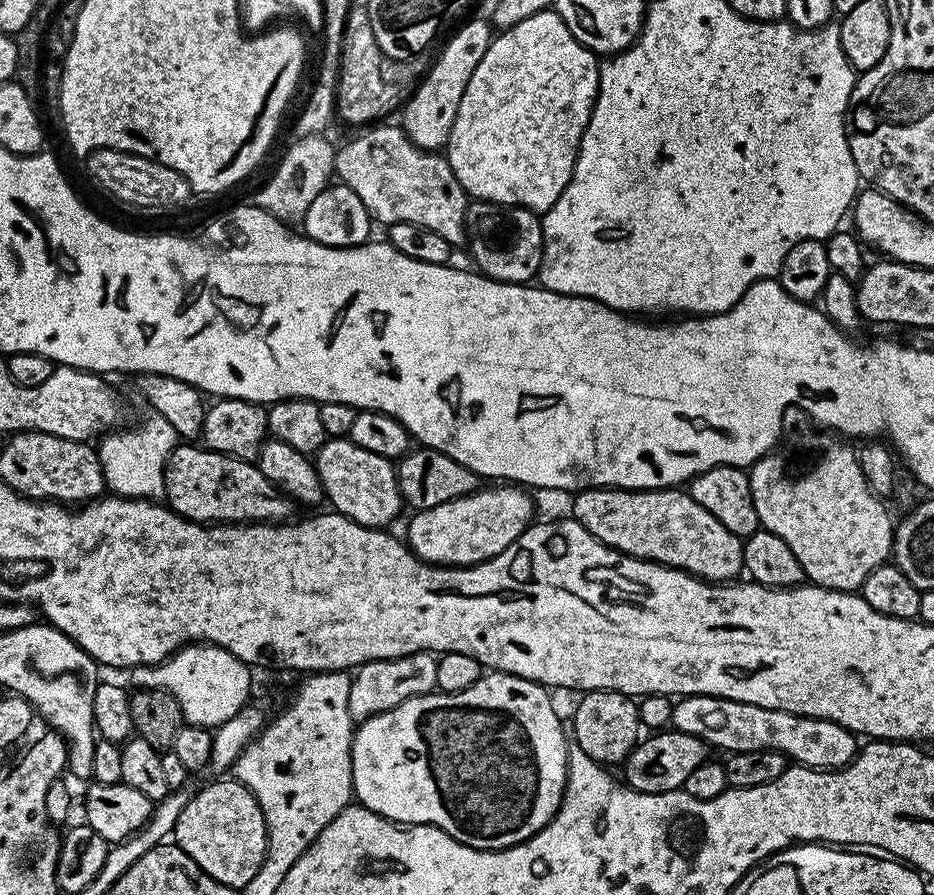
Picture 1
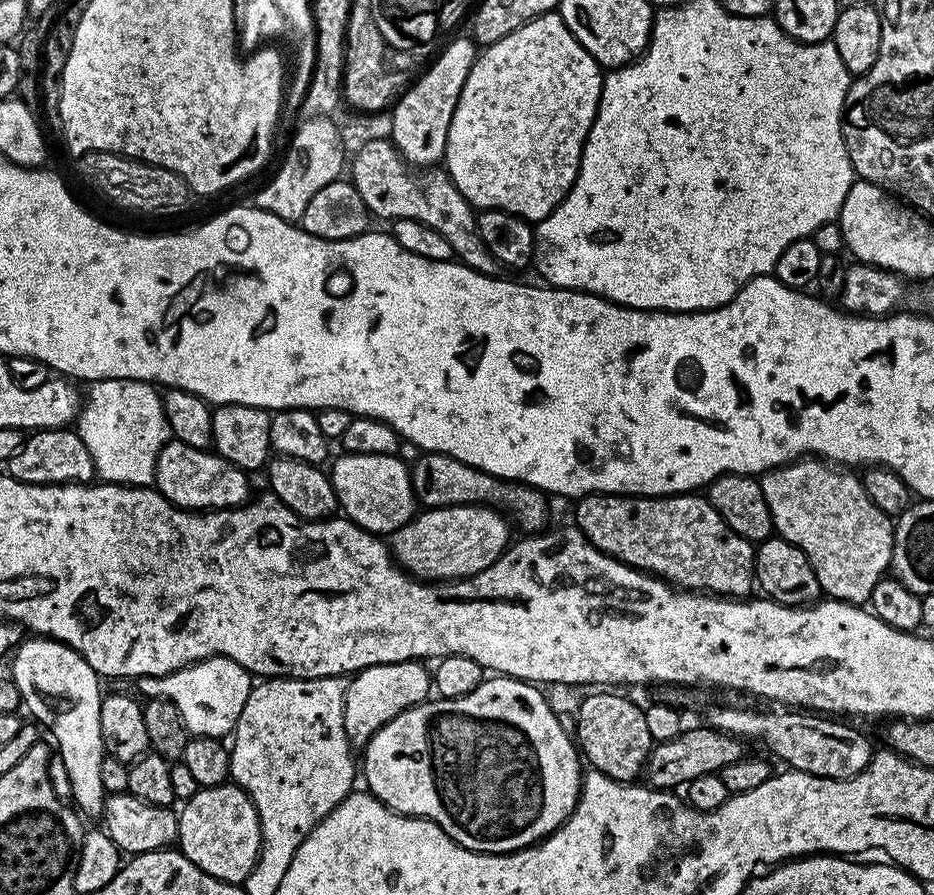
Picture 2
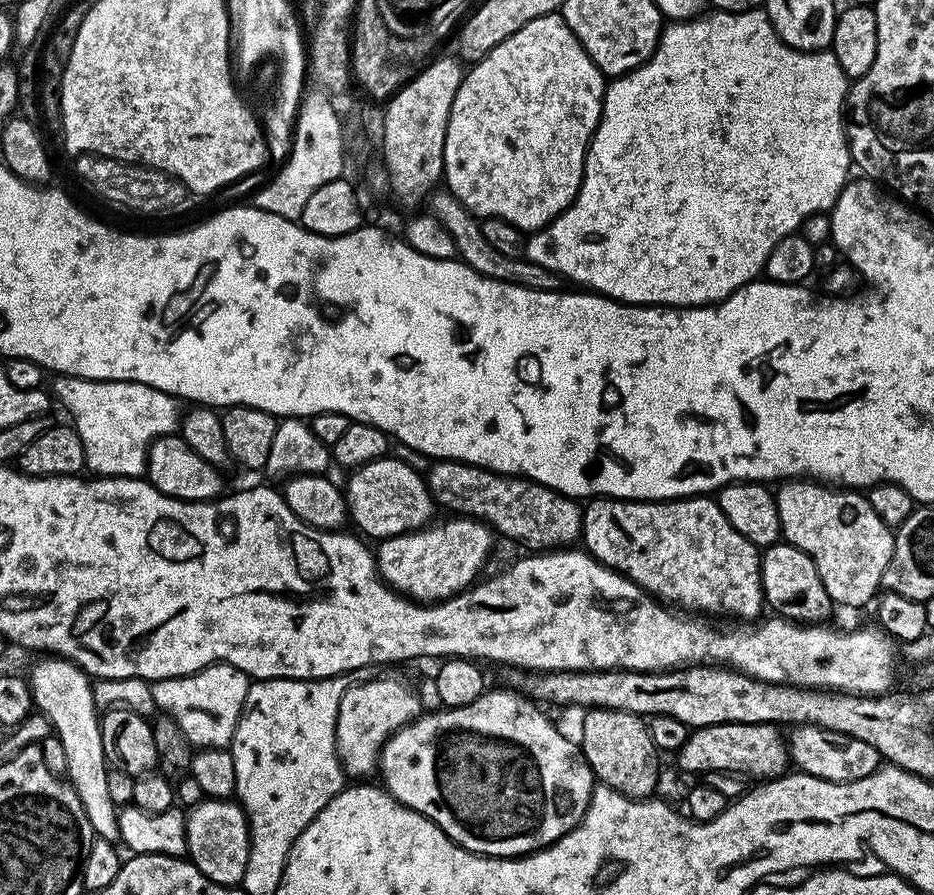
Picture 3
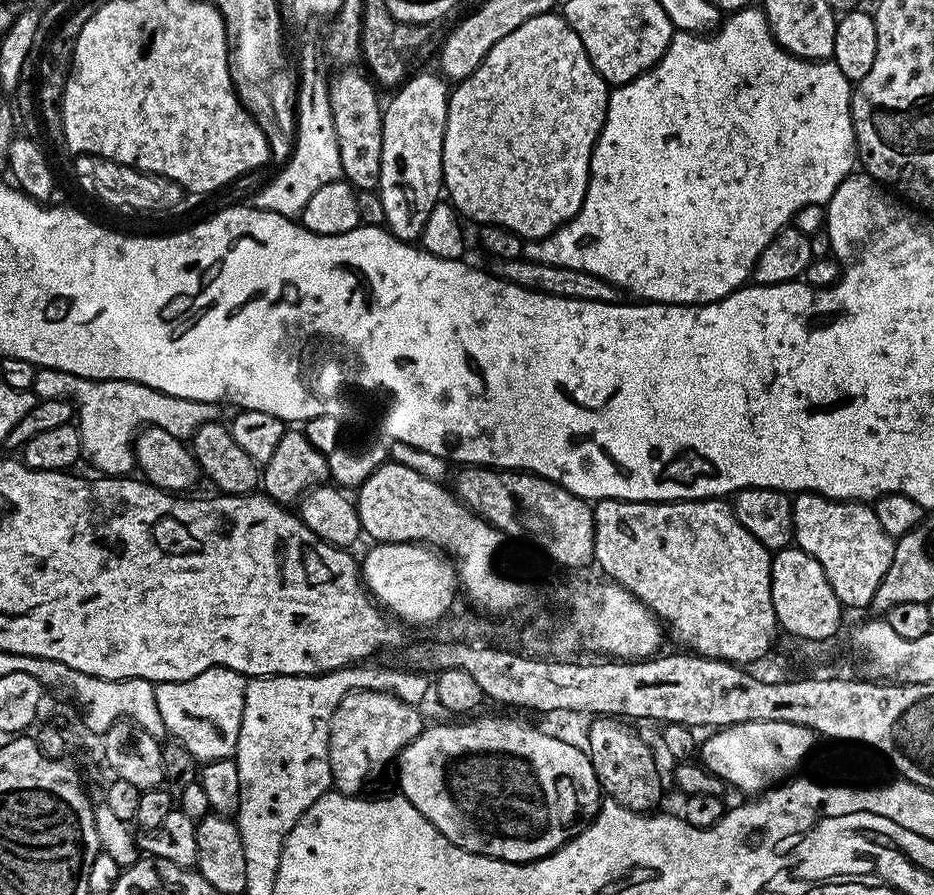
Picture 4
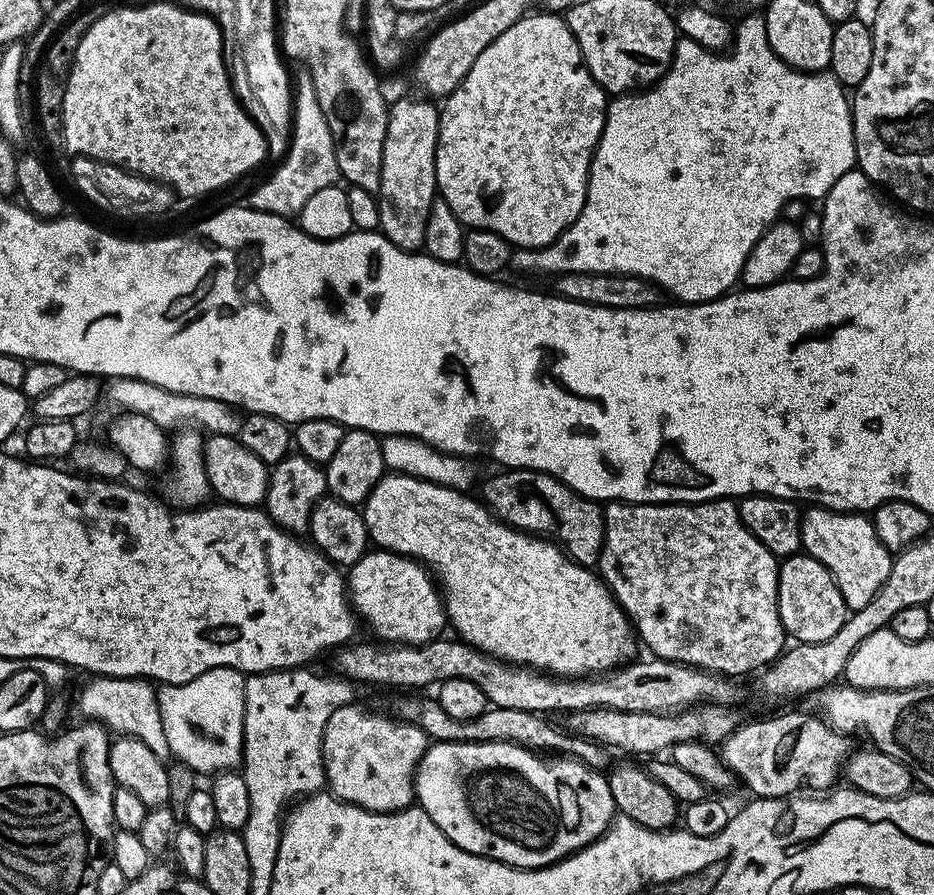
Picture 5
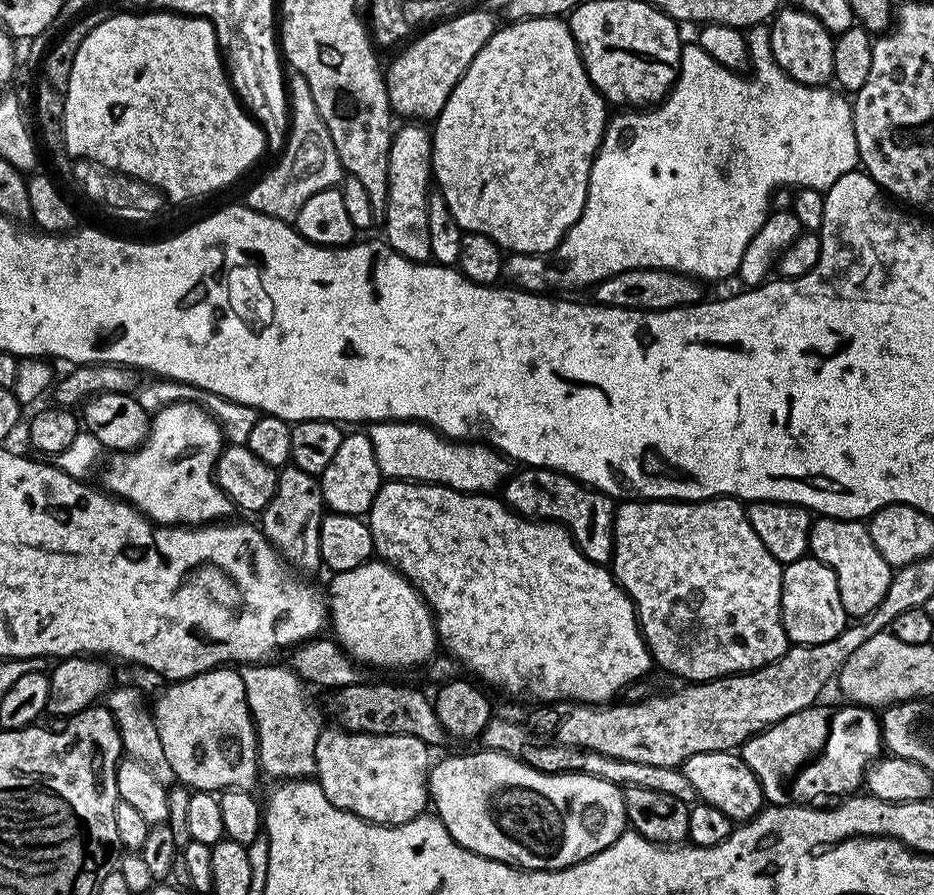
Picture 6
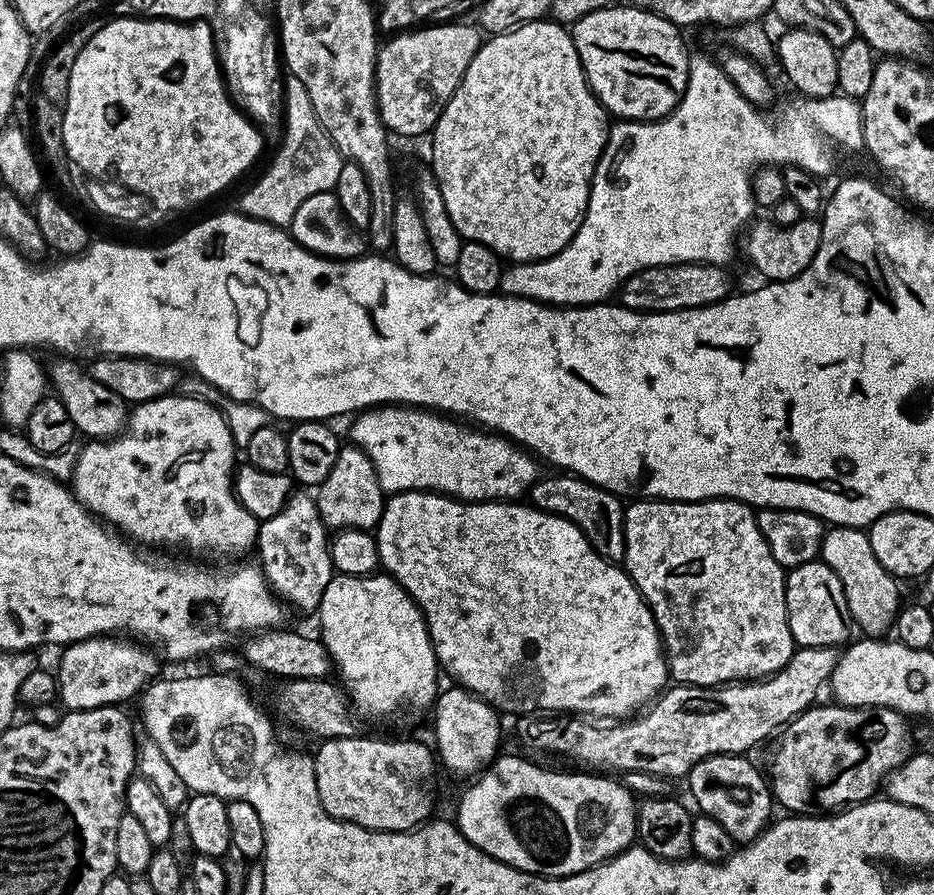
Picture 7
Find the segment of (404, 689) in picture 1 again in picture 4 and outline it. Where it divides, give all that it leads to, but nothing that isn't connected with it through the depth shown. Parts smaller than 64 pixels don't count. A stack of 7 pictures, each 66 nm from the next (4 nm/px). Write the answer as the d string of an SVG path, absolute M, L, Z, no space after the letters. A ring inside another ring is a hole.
M351 692L342 698L334 718L330 718L330 770L335 791L348 796L367 793L367 788L376 788L388 776L388 767L397 763L400 751L414 738L418 738L426 727L420 717L421 709L394 698L388 692Z

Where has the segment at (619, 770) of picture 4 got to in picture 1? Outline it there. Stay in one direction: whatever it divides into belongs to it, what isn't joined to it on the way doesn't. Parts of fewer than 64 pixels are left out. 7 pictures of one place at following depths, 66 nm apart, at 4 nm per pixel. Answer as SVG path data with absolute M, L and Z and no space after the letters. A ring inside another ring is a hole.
M586 692L579 699L580 705L572 716L572 728L570 724L575 747L583 750L599 764L623 765L629 754L636 749L642 736L637 701L631 696L623 696L621 692ZM574 735L576 735L576 740Z

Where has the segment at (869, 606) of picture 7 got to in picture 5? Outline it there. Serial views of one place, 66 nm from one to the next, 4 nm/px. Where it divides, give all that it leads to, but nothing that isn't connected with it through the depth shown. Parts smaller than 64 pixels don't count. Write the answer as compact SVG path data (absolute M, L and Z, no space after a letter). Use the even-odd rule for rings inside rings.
M812 506L801 515L800 529L803 551L826 566L852 612L862 610L862 606L868 605L870 598L882 590L882 582L886 582L890 574L894 556L878 538L876 527L867 515Z

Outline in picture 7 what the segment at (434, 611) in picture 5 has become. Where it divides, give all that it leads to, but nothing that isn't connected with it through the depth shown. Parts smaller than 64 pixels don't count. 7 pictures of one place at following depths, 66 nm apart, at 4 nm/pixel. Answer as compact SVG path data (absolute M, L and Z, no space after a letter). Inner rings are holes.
M341 574L333 575L330 586L326 586L326 590L322 594L322 602L318 609L318 617L320 616L320 632L319 639L323 640L328 657L332 660L333 669L338 673L339 683L342 685L357 717L369 716L372 720L384 720L387 716L392 716L395 712L400 712L405 708L408 712L420 712L424 707L435 705L438 695L438 687L436 688L436 672L438 673L438 665L436 655L434 654L434 646L432 639L428 633L428 623L424 620L424 615L420 613L420 608L414 601L408 597L408 591L399 584L397 580L393 580L387 574L371 574L367 576L345 576Z

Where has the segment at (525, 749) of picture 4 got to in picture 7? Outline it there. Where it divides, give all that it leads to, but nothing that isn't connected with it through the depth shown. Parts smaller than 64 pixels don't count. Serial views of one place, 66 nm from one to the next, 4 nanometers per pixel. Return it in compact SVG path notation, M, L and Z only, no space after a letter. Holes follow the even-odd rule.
M504 756L492 761L487 768L483 769L471 781L472 784L460 796L460 801L456 804L456 816L454 823L460 832L478 850L482 850L486 855L492 856L495 860L501 860L503 864L516 868L519 872L531 872L534 876L576 876L587 868L593 868L595 864L603 864L605 860L612 859L620 852L625 852L633 847L637 839L636 834L636 805L637 797L619 779L608 774L589 774L584 770L568 770L572 772L551 772L548 768L539 768L536 764L531 764L528 760L519 760L516 756Z

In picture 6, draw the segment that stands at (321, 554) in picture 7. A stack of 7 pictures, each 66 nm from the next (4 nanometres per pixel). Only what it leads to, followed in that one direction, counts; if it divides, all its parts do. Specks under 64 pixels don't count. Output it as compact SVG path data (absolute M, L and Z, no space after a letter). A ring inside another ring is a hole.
M295 466L279 469L276 478L276 493L262 513L262 531L277 553L297 573L316 572L322 568L319 548L319 534L325 516L324 495L320 481L306 474L306 470Z

